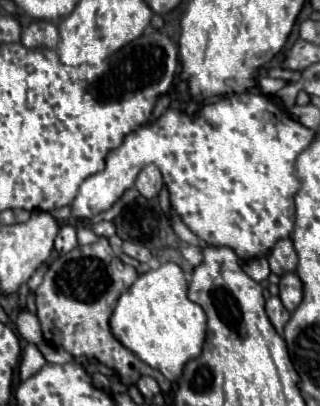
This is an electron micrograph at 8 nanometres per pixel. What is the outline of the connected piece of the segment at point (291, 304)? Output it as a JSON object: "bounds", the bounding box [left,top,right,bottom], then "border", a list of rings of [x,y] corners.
{"bounds":[279,272,302,312],"border":[[[288,272],[280,278],[279,298],[288,312],[294,312],[302,302],[302,282],[298,280],[296,272]]]}

